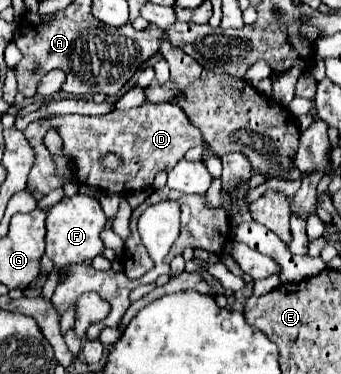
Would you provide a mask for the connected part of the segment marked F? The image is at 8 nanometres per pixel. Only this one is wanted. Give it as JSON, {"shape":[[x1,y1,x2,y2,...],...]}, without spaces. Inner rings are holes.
{"shape":[[75,194,71,198,61,198,55,206,47,210,47,256,55,262,55,266,65,264,83,264,91,262,95,256,105,252,105,244,101,240,101,232,105,230,107,216,97,198]]}

